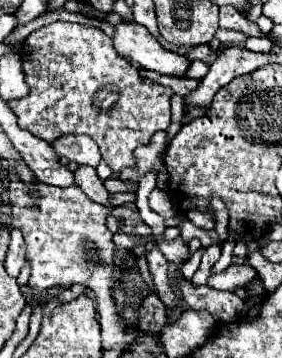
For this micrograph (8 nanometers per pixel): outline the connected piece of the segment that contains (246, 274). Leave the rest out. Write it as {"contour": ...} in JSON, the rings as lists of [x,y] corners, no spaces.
{"contour":[[[230,265],[224,273],[216,273],[208,277],[208,285],[214,289],[234,291],[238,285],[244,287],[256,277],[256,271],[250,265]]]}

